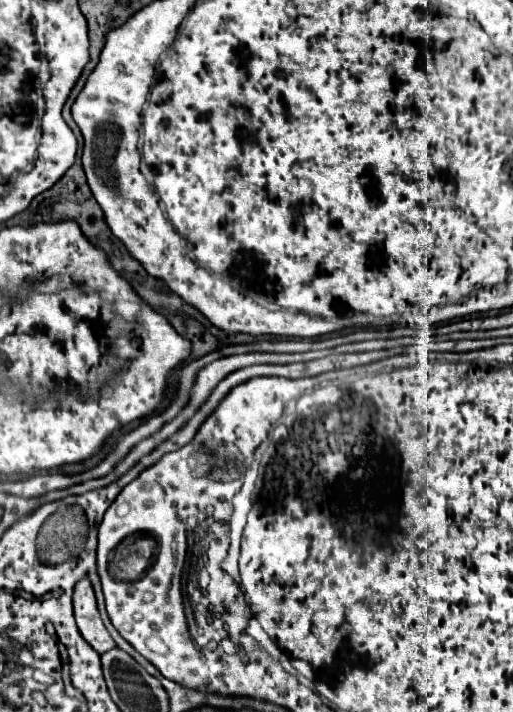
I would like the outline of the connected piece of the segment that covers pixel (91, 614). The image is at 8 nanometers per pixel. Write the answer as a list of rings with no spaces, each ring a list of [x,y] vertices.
[[[83,578],[77,586],[75,586],[75,594],[73,594],[73,608],[75,608],[75,618],[77,618],[77,626],[79,632],[83,634],[83,638],[87,638],[87,642],[99,652],[107,652],[113,648],[113,638],[109,636],[107,628],[103,626],[99,612],[97,612],[97,604],[95,604],[95,594],[91,588],[91,582],[87,578]]]

